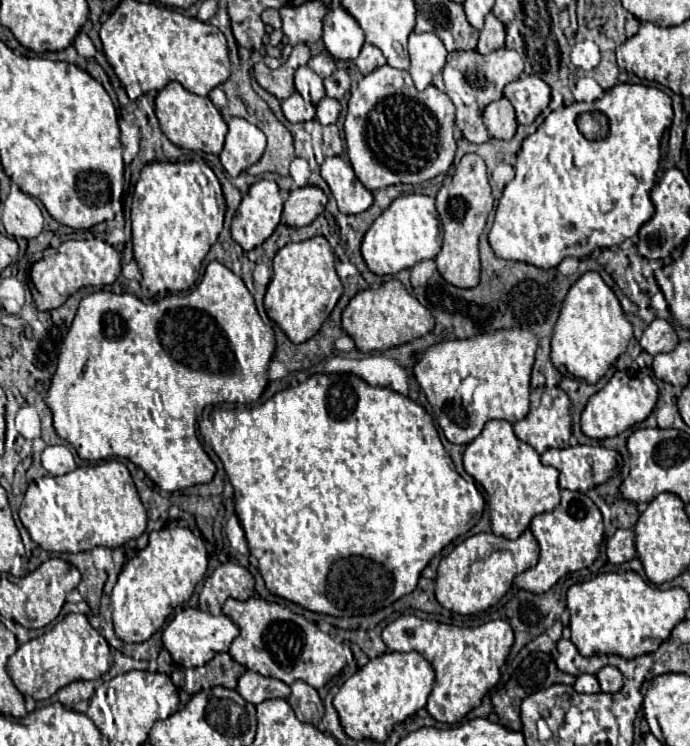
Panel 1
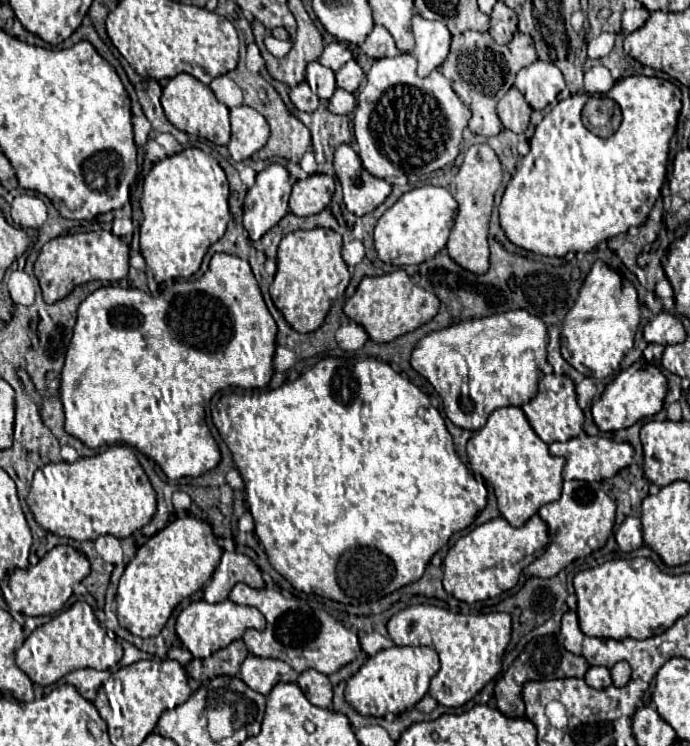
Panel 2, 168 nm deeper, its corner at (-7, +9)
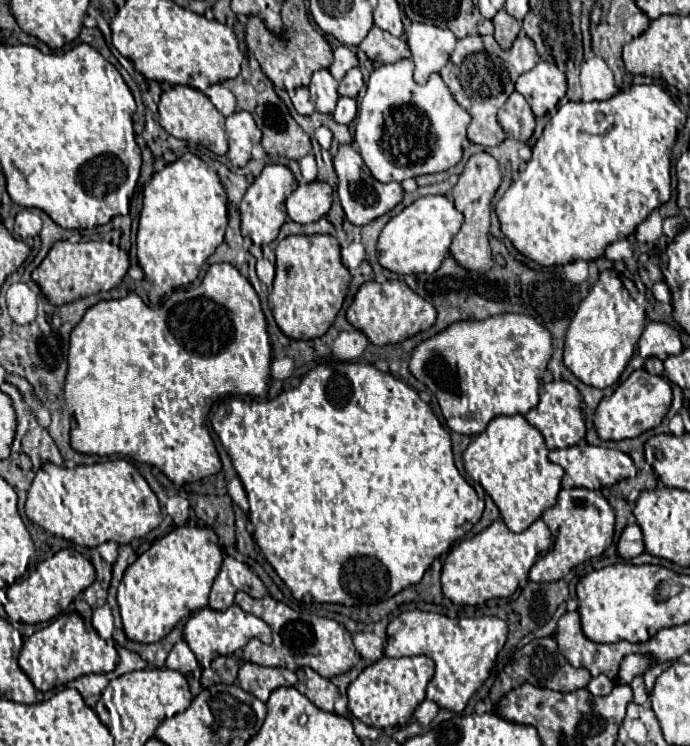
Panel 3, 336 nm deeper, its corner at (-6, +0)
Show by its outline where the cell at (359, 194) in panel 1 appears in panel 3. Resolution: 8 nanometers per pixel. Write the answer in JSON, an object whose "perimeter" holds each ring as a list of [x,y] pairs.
{"perimeter":[[[341,145],[335,159],[335,171],[337,171],[337,177],[339,177],[339,183],[337,183],[337,193],[339,193],[339,199],[341,199],[341,205],[343,205],[343,211],[347,215],[347,219],[353,223],[353,225],[367,225],[371,223],[373,219],[385,215],[387,211],[391,211],[401,199],[403,199],[403,189],[399,183],[391,181],[391,183],[379,183],[373,179],[373,175],[369,173],[369,169],[365,167],[361,155],[357,149],[353,149],[353,145]]]}

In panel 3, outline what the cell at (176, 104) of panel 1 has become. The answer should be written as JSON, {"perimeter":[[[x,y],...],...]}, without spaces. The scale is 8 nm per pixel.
{"perimeter":[[[175,85],[169,91],[165,91],[161,95],[159,101],[159,123],[161,127],[183,141],[193,141],[199,143],[203,147],[207,147],[209,151],[217,153],[217,155],[225,155],[227,153],[227,137],[225,137],[225,117],[215,109],[215,105],[211,103],[211,99],[207,95],[203,95],[199,89],[187,87],[187,85]]]}

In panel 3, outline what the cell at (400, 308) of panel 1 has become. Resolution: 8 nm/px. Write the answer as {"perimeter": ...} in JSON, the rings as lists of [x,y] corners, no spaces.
{"perimeter":[[[369,281],[363,283],[357,291],[351,307],[347,309],[347,321],[363,331],[373,345],[389,345],[397,341],[405,341],[421,331],[427,331],[435,323],[435,307],[411,291],[405,281]]]}

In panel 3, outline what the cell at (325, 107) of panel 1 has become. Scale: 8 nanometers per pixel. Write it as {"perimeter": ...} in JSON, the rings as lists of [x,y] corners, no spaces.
{"perimeter":[[[341,97],[339,103],[337,103],[337,109],[333,111],[333,119],[337,123],[351,123],[355,119],[355,113],[357,113],[357,105],[355,105],[355,99],[351,97]]]}

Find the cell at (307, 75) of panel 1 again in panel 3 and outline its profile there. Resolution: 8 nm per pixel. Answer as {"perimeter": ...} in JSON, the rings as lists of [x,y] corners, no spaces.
{"perimeter":[[[327,69],[315,71],[315,75],[311,77],[311,85],[315,85],[315,95],[317,95],[317,111],[319,113],[333,113],[335,105],[337,105],[337,87],[339,83],[331,77],[331,73]]]}

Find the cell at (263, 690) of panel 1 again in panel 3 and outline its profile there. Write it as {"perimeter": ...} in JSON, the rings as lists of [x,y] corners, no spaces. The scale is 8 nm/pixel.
{"perimeter":[[[243,663],[239,669],[239,685],[253,697],[267,701],[271,691],[277,687],[297,685],[297,675],[281,667],[263,667],[257,663]]]}

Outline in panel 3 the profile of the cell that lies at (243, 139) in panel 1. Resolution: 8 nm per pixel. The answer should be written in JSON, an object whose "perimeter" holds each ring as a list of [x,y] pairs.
{"perimeter":[[[237,111],[227,117],[225,135],[229,141],[227,157],[235,167],[243,167],[251,159],[251,149],[261,141],[261,131],[247,111]]]}

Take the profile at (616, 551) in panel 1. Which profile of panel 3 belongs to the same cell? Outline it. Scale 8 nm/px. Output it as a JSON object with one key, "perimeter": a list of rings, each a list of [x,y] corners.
{"perimeter":[[[639,525],[625,527],[625,531],[619,537],[617,549],[619,549],[619,555],[623,559],[633,559],[633,557],[637,557],[637,555],[641,555],[645,551],[645,547],[643,547],[643,535],[641,535]]]}

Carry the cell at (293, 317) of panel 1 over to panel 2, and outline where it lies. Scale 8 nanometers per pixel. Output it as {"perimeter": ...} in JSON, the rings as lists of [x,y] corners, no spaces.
{"perimeter":[[[328,228],[294,230],[278,246],[278,272],[270,284],[274,306],[296,332],[312,332],[324,322],[332,302],[344,294],[350,272],[340,254],[342,236]]]}

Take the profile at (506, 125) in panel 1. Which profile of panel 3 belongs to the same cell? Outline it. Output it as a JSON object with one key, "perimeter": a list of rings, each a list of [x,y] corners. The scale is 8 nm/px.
{"perimeter":[[[517,91],[507,99],[507,103],[499,109],[497,115],[507,137],[517,141],[527,141],[535,129],[535,117],[531,113],[529,103]]]}

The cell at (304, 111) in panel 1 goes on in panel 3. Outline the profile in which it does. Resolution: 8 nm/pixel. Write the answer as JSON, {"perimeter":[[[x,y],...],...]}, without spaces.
{"perimeter":[[[299,87],[295,91],[295,95],[291,97],[291,101],[293,101],[299,115],[313,115],[315,113],[315,105],[309,99],[309,89],[307,87]]]}

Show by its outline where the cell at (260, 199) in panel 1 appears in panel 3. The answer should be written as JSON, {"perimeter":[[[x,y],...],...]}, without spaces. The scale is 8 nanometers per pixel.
{"perimeter":[[[275,163],[275,165],[267,165],[261,171],[261,175],[247,189],[247,193],[241,201],[241,233],[243,233],[243,237],[249,237],[253,241],[253,245],[267,245],[277,237],[281,225],[287,219],[285,201],[295,187],[293,183],[295,183],[295,177],[289,171],[289,167]]]}

